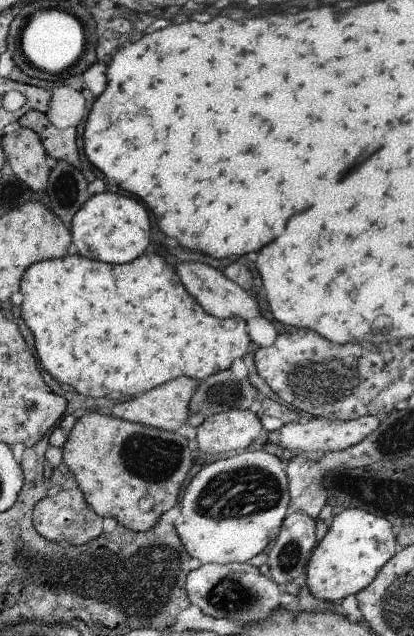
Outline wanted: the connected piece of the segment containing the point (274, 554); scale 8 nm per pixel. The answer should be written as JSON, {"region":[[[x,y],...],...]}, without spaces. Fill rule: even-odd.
{"region":[[[304,513],[286,515],[276,539],[266,551],[270,581],[284,587],[304,577],[314,547],[314,519]]]}

